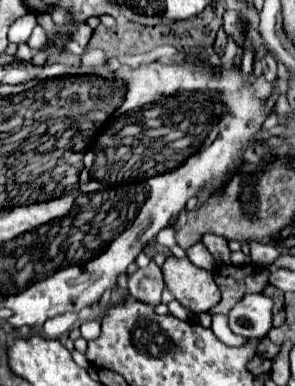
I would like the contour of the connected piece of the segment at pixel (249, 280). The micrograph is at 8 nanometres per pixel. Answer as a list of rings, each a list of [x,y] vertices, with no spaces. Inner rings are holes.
[[[218,265],[214,279],[222,291],[222,301],[214,305],[210,315],[228,315],[230,309],[248,293],[262,293],[268,287],[270,271],[260,265]]]

